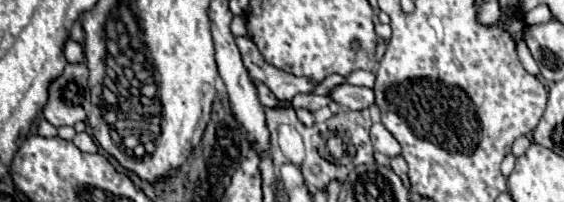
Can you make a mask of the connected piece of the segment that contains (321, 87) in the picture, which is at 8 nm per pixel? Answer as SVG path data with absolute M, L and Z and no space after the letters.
M333 74L325 78L317 87L313 90L313 94L315 95L328 95L329 91L333 89L333 87L342 84L345 82L345 77L339 74Z

